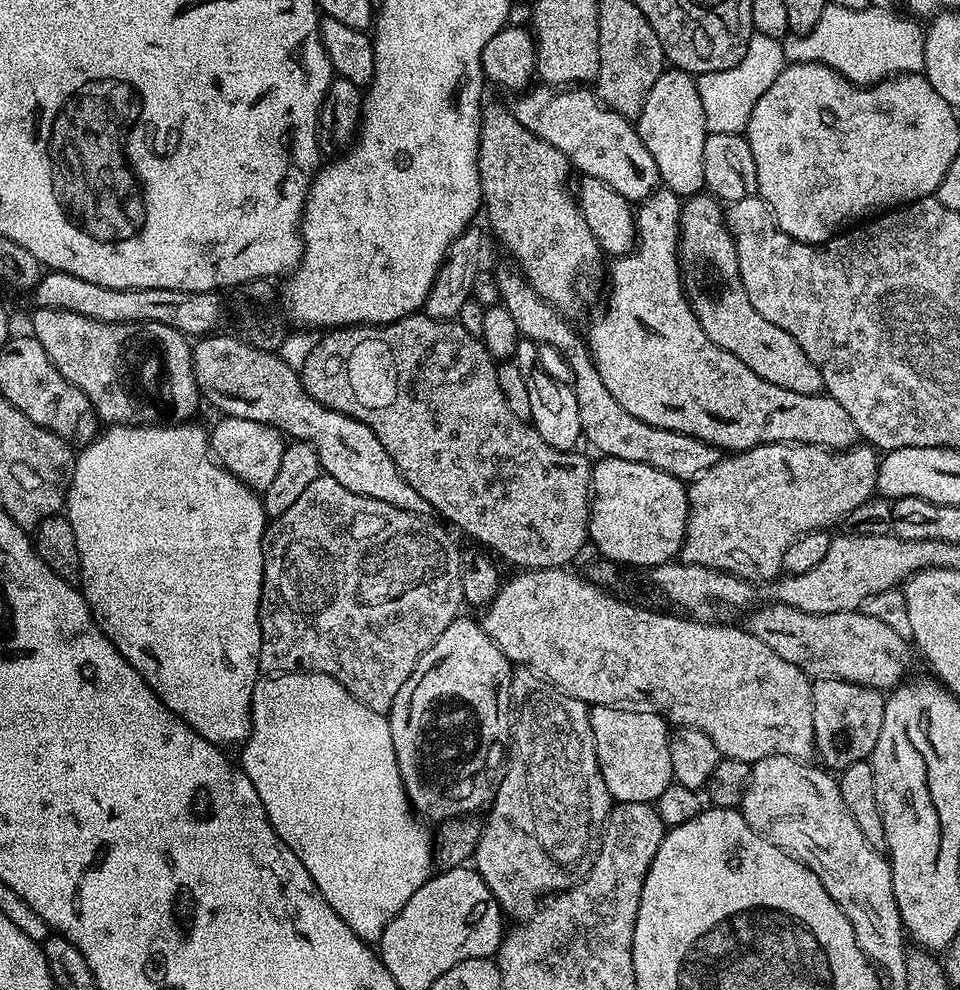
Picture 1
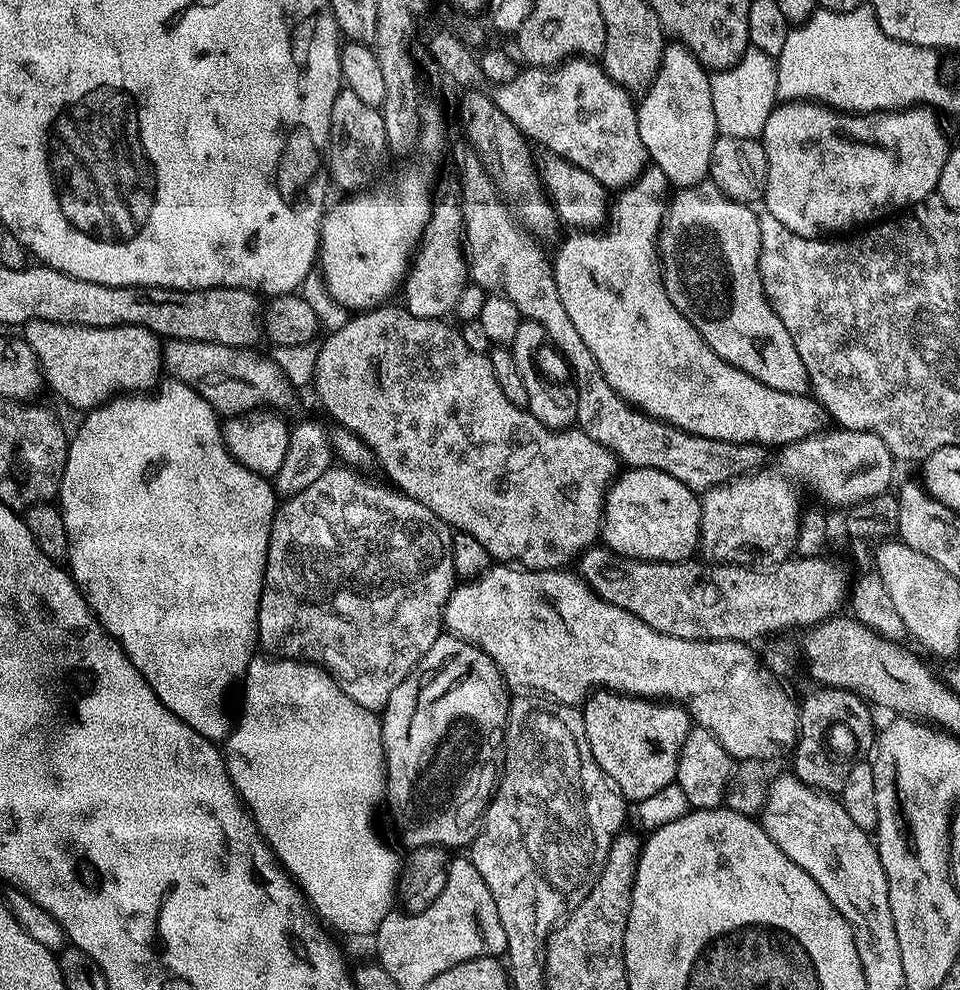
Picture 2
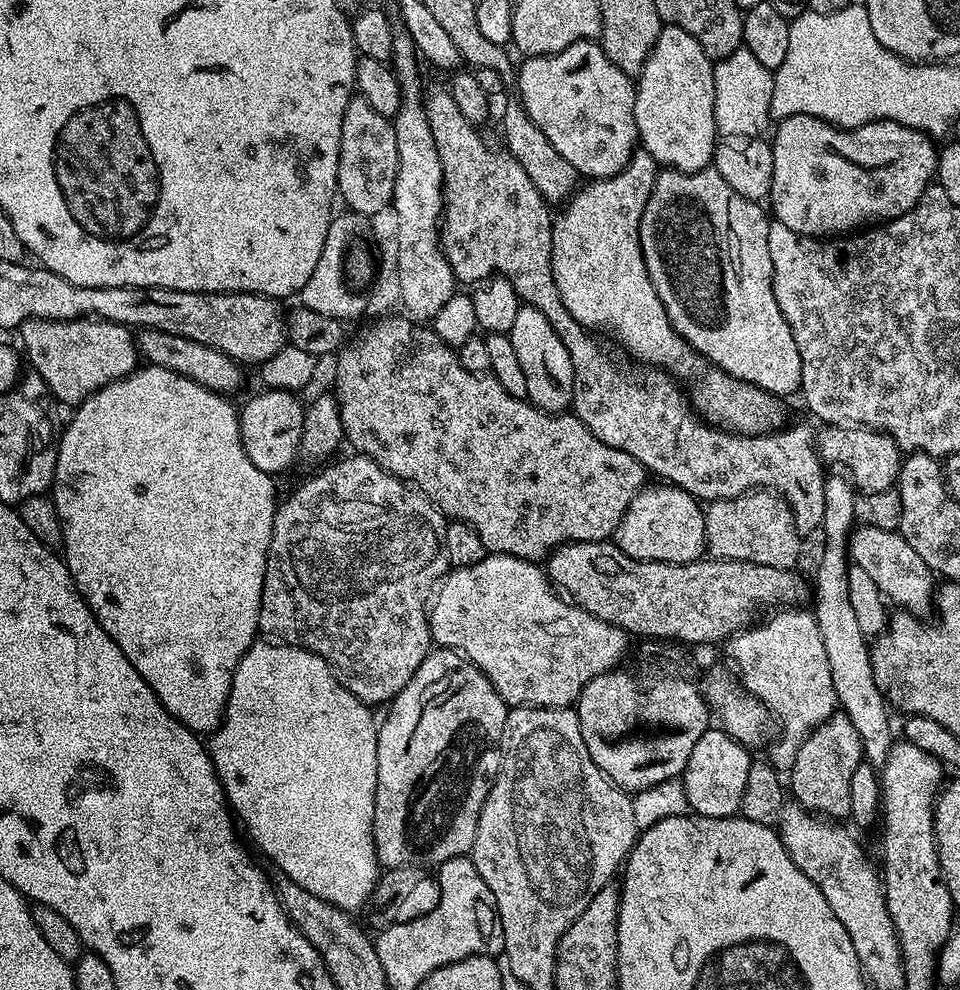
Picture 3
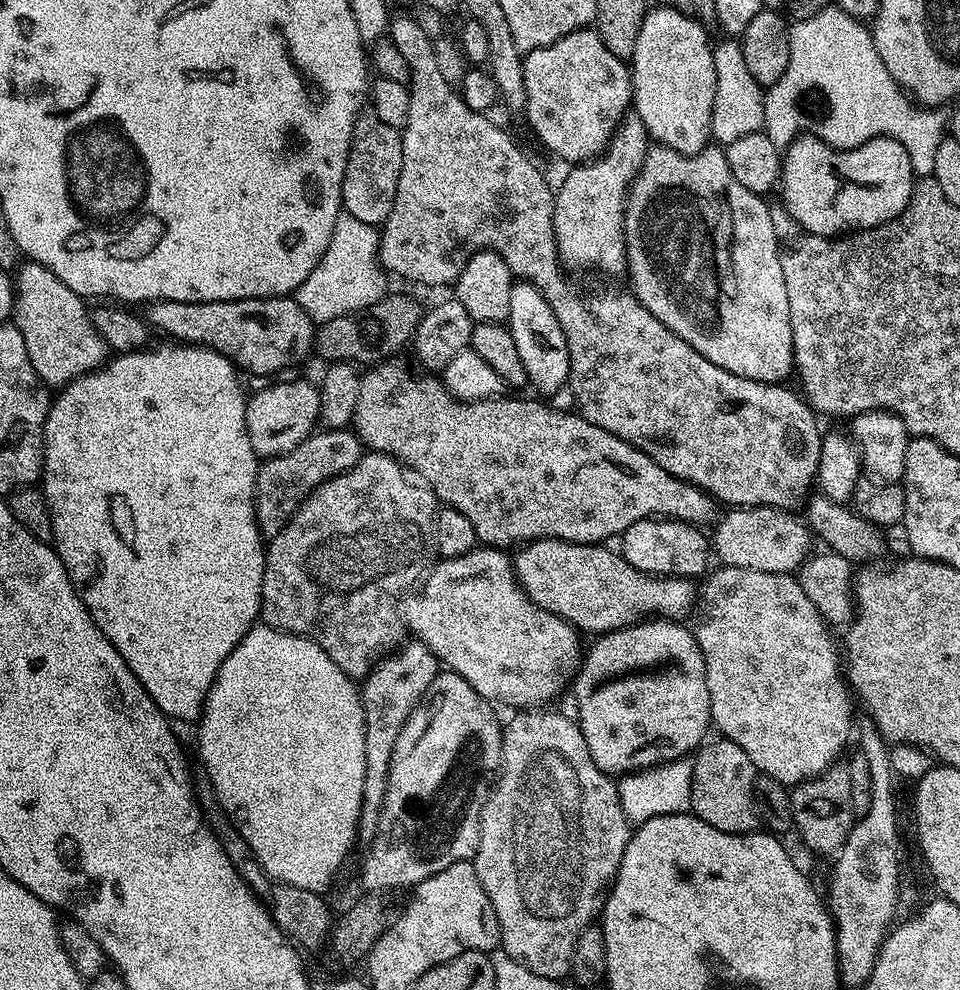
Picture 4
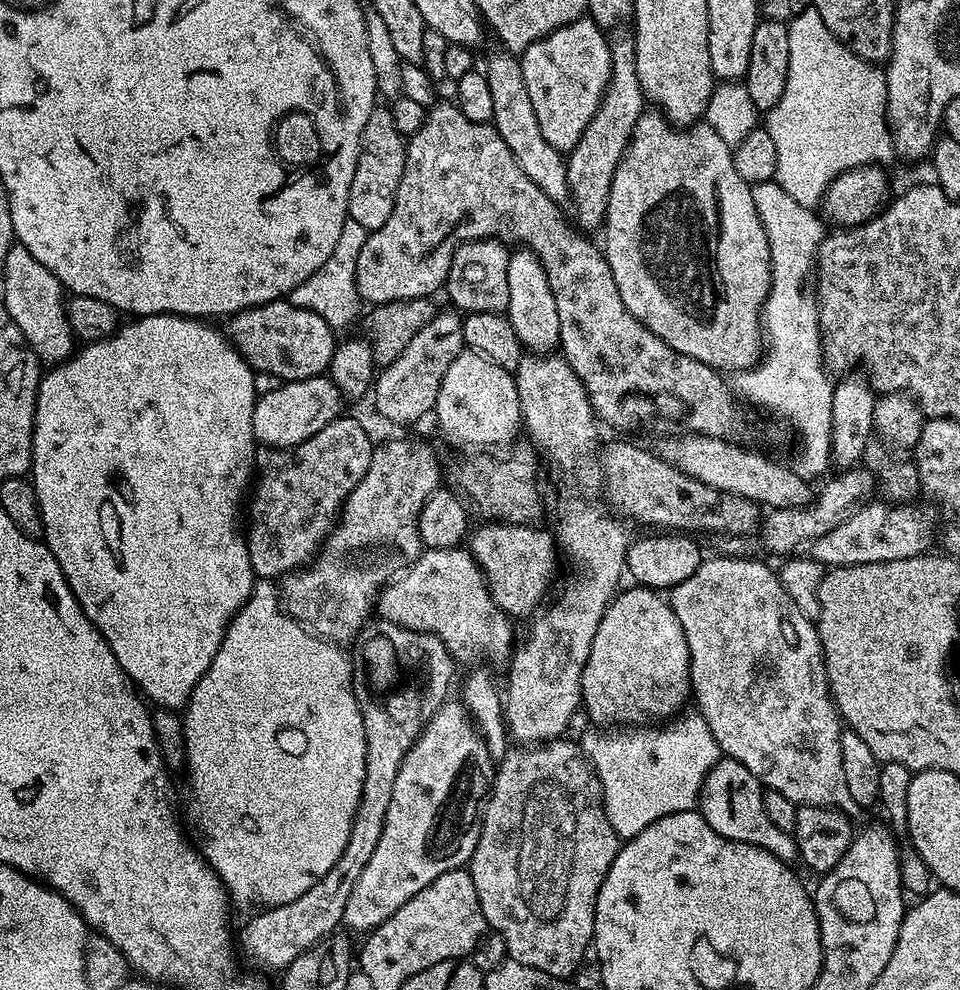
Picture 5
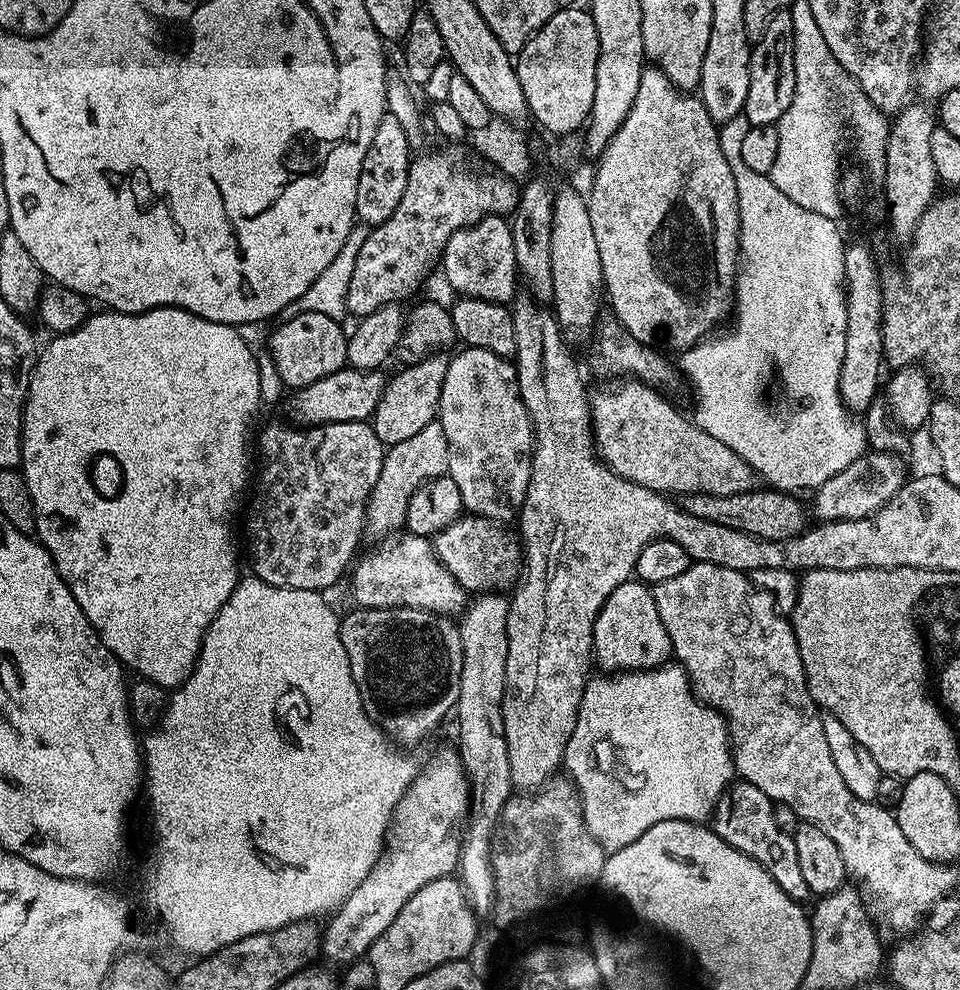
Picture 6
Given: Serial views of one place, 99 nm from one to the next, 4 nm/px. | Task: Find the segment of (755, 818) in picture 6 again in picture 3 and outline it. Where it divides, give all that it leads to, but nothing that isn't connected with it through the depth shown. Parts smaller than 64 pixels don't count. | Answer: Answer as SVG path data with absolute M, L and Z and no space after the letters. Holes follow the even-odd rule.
M709 726L702 738L698 738L682 773L688 806L695 815L726 818L739 813L742 790L746 788L746 777L754 759L750 753L745 745L719 726Z

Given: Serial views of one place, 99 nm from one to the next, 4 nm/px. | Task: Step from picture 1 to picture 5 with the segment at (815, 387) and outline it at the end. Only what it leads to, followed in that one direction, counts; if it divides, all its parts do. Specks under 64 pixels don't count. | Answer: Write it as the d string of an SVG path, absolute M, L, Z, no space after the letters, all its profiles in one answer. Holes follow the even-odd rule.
M645 110L638 118L632 131L632 137L623 158L614 170L614 178L610 182L610 198L606 206L606 214L602 225L602 251L606 262L610 262L610 274L614 274L614 283L618 285L618 294L622 294L622 302L626 310L642 322L658 338L662 338L678 354L686 354L698 362L708 364L717 370L743 370L752 367L762 356L762 313L768 291L772 285L772 263L770 262L770 246L766 238L766 230L758 218L758 210L754 206L752 185L747 184L734 170L732 148L722 142L722 138L706 122L697 122L687 126L673 126L668 123L663 112Z

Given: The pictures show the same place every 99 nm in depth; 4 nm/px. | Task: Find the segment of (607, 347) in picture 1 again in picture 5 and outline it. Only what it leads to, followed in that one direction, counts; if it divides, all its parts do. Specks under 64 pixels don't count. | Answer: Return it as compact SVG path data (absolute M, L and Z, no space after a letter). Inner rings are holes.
M632 34L615 36L611 37L608 45L612 69L602 102L594 118L590 118L590 126L582 130L582 138L578 138L578 142L566 156L570 205L572 204L572 212L581 224L581 229L599 229L603 225L614 170L628 148L638 118L646 110L646 97L638 82L636 69L636 37Z

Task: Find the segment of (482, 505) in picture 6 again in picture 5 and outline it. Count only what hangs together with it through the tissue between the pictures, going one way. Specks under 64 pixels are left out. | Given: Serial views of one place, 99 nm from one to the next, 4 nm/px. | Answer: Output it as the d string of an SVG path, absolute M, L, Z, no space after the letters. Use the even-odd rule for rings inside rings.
M467 350L460 352L458 358L454 358L454 362L450 362L450 367L446 369L446 378L442 378L434 409L435 416L441 434L456 448L496 448L499 444L511 445L517 439L516 431L521 431L522 428L516 377L513 373L502 370L502 366L482 358L482 354Z

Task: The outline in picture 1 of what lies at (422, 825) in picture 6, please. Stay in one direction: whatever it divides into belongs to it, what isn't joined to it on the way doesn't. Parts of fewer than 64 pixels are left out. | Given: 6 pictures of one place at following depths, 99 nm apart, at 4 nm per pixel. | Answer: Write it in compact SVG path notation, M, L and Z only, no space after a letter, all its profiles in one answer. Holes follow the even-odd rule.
M457 618L450 622L450 626L442 630L442 638L438 638L438 642L434 642L434 646L422 654L410 678L406 678L406 686L398 690L392 711L387 713L405 797L425 821L443 822L455 816L479 813L479 808L487 809L496 796L506 767L506 749L510 744L514 719L514 665L506 659L502 650L498 650L477 621L475 624L472 620L464 619Z

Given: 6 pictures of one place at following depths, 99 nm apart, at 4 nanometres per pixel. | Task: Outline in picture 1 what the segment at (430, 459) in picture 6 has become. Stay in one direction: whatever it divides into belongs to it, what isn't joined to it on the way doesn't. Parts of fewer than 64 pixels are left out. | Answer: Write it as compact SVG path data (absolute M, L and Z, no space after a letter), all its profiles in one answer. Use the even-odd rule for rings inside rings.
M322 474L314 478L314 482L310 482L310 487L297 498L294 506L290 506L286 514L275 517L264 529L264 581L260 595L261 673L321 672L338 681L354 699L370 706L370 710L385 714L391 712L394 698L398 698L398 690L406 686L406 678L410 678L422 654L426 654L426 650L430 650L430 646L442 638L442 630L446 630L446 626L450 626L450 622L461 615L460 608L465 607L460 573L461 549L456 548L455 542L448 537L449 529L443 523L440 524L435 524L432 518L386 506L386 502L353 494L329 476Z

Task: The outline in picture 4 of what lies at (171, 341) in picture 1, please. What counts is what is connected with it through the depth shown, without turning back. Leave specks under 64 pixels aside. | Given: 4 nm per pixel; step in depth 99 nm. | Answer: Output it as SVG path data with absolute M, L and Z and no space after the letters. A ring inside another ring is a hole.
M31 262L22 264L20 273L14 276L14 323L26 342L26 354L30 354L30 362L34 362L40 379L48 386L67 386L79 376L95 372L105 363L110 349L92 324L90 308L84 305L87 304L85 297L74 294L74 290L46 270L46 266Z

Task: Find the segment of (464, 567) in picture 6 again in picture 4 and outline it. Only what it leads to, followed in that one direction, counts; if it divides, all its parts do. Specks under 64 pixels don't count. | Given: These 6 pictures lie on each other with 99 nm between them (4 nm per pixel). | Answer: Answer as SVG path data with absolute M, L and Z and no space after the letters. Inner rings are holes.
M534 540L530 544L523 545L515 553L514 567L516 570L516 580L520 583L520 589L528 595L542 610L552 612L556 616L561 616L568 621L573 628L579 630L581 633L587 634L603 634L606 632L617 632L620 628L629 628L632 624L638 624L642 620L649 618L663 618L665 620L675 620L677 622L683 621L684 615L691 610L692 607L697 607L698 604L698 588L696 588L691 579L682 576L651 576L642 570L638 570L634 566L630 566L630 562L626 562L626 558L619 551L611 552L608 546L603 543L599 544L572 544L568 540Z

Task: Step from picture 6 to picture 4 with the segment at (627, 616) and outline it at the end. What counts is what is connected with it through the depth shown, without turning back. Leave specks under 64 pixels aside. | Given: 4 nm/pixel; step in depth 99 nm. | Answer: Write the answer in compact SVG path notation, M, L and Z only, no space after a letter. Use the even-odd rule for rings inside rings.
M649 618L617 632L597 635L592 649L583 653L574 677L575 715L582 738L586 738L586 750L590 750L590 758L594 758L594 766L600 772L619 778L629 772L641 772L643 768L656 768L671 760L685 759L705 743L704 735L708 728L710 732L712 724L710 690L704 673L706 662L695 631L684 626L675 620Z

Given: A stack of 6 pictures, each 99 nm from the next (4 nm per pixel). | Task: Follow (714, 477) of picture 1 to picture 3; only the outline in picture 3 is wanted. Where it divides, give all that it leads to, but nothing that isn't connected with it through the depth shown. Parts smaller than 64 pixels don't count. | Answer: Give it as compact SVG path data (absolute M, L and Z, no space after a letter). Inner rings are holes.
M824 426L816 438L816 451L825 465L841 464L849 480L860 492L877 492L897 483L902 449L891 436L863 426ZM753 490L729 500L714 500L707 505L704 542L707 555L718 560L745 560L762 566L795 569L802 537L797 534L792 511L781 496L768 490Z

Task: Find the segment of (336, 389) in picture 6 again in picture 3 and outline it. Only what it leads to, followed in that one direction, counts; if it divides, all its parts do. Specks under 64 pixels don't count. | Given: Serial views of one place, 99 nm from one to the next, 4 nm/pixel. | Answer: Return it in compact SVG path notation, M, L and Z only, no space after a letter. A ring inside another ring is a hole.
M278 388L261 390L245 402L240 413L240 437L250 462L258 470L269 474L284 472L292 463L297 463L302 442L305 405L300 404L300 396L295 391L284 391Z

